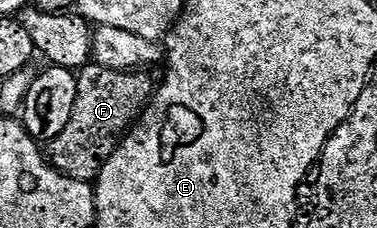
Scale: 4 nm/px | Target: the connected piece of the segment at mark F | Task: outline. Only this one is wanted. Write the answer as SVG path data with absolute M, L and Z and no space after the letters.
M89 63L77 70L76 107L68 127L56 139L48 142L48 160L54 168L77 181L93 182L110 151L120 138L137 122L151 96L151 86L141 81L137 72L112 70Z

